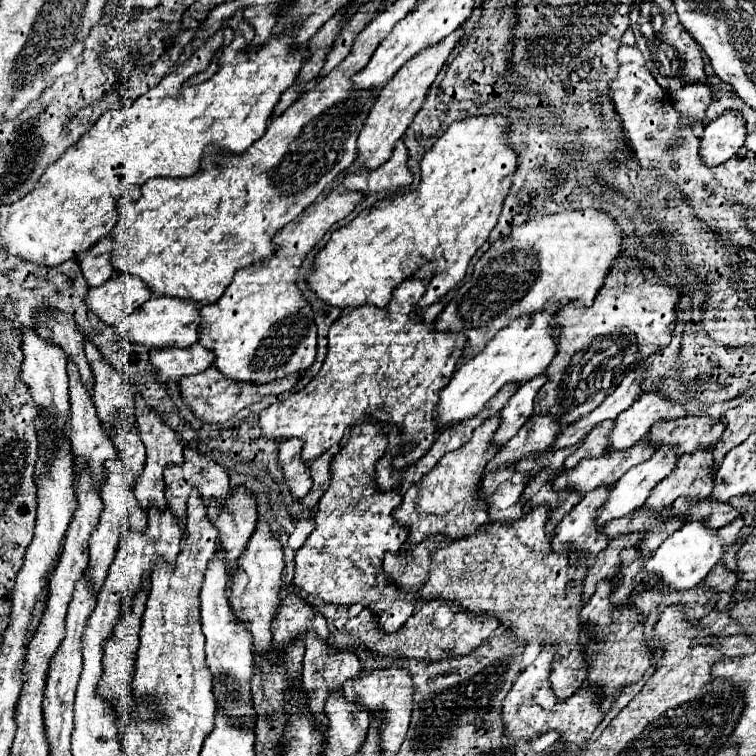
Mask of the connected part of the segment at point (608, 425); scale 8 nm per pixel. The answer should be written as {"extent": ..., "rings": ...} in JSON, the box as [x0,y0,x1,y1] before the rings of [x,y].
{"extent":[564,421,614,469],"rings":[[[602,421],[598,423],[584,439],[582,439],[582,447],[576,449],[564,463],[564,469],[576,467],[584,457],[598,457],[602,453],[608,451],[608,433],[614,429],[614,421]]]}

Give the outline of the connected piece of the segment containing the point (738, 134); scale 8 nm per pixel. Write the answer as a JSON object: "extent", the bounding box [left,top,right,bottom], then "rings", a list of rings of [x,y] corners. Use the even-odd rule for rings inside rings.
{"extent":[700,111,746,167],"rings":[[[728,111],[704,129],[704,139],[700,141],[700,155],[710,167],[724,163],[738,153],[738,149],[746,141],[746,135],[746,119],[742,117],[742,113]]]}

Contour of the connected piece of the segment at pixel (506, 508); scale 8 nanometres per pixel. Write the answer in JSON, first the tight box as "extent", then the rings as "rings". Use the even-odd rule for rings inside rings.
{"extent":[482,465,528,521],"rings":[[[514,465],[490,471],[482,479],[482,499],[488,501],[490,521],[516,521],[524,515],[524,487],[528,473],[518,473]]]}

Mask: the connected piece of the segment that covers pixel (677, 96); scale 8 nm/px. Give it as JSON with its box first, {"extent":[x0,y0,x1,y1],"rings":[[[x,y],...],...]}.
{"extent":[672,83,710,129],"rings":[[[690,83],[672,95],[672,103],[676,111],[682,115],[684,125],[692,129],[690,119],[702,121],[702,115],[710,105],[710,87],[706,83]]]}

